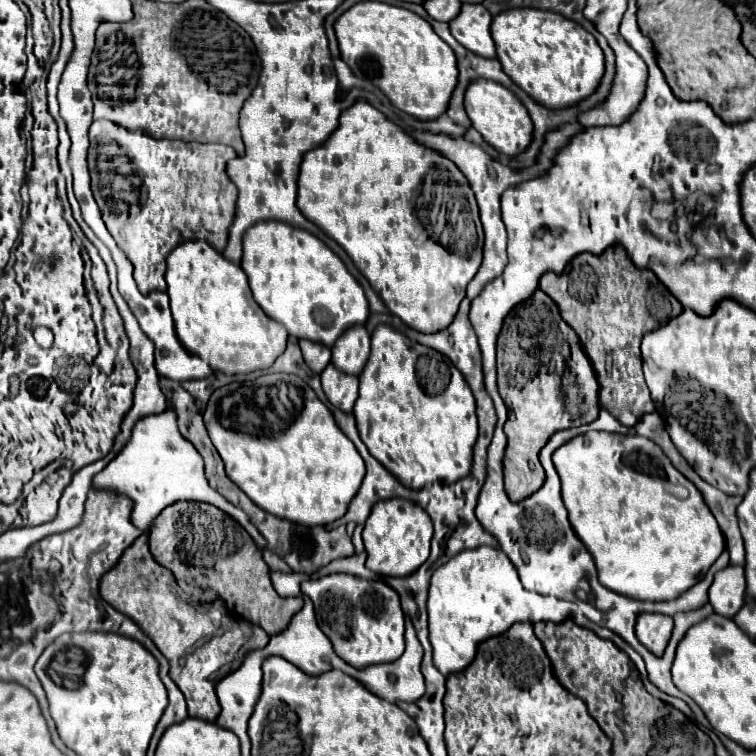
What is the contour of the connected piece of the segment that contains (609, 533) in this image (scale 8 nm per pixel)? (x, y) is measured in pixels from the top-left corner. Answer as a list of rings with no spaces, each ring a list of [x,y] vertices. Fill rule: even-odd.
[[[586,432],[554,452],[562,480],[562,498],[576,536],[592,554],[598,580],[612,592],[644,602],[668,602],[692,588],[724,550],[724,538],[702,494],[664,456],[660,446],[644,436]]]

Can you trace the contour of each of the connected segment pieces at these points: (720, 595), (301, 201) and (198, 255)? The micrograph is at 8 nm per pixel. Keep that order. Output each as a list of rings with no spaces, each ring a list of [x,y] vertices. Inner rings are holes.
[[[726,566],[716,574],[714,584],[710,586],[708,592],[708,600],[716,614],[724,618],[734,618],[734,614],[740,612],[740,608],[744,606],[744,592],[746,592],[744,568]]]
[[[358,100],[354,106],[342,112],[336,132],[322,146],[304,154],[296,198],[300,212],[346,250],[346,254],[370,282],[386,308],[406,326],[424,334],[440,332],[454,320],[458,304],[466,296],[466,284],[474,278],[482,262],[482,234],[470,234],[470,240],[466,240],[466,252],[458,256],[434,242],[414,216],[418,188],[424,180],[424,174],[432,166],[450,168],[450,188],[454,188],[452,194],[460,194],[460,188],[464,188],[464,180],[444,156],[420,146],[402,128],[390,122],[380,110],[376,110],[368,102]]]
[[[202,240],[184,242],[168,256],[166,284],[176,334],[182,346],[204,358],[208,366],[224,374],[248,374],[268,368],[284,352],[288,332],[268,318],[254,302],[244,270]]]

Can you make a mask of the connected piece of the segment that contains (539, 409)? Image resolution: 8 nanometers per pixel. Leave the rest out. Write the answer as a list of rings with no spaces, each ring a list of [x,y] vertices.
[[[536,290],[528,302],[518,304],[504,320],[504,328],[498,336],[498,372],[500,376],[506,376],[510,400],[510,416],[504,424],[508,438],[504,456],[504,486],[512,502],[522,502],[544,484],[546,474],[538,460],[538,454],[548,438],[558,430],[590,424],[598,418],[598,380],[576,332],[566,322],[562,322],[558,306],[542,290]]]

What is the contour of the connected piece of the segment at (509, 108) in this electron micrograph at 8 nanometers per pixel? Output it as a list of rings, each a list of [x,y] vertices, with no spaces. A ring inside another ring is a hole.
[[[476,80],[464,94],[464,106],[472,120],[472,126],[498,152],[512,158],[516,154],[522,154],[528,148],[528,142],[532,142],[532,120],[528,118],[522,102],[508,88],[492,80]]]

